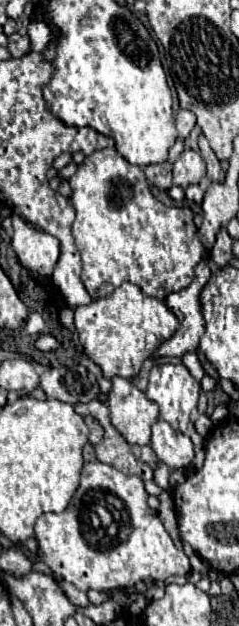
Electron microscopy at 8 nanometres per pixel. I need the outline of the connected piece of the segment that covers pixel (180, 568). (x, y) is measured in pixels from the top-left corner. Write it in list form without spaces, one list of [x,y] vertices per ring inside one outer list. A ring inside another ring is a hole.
[[[100,461],[84,463],[80,487],[62,513],[44,513],[36,521],[36,541],[40,545],[40,561],[46,563],[58,579],[70,581],[76,589],[108,591],[114,587],[134,585],[136,581],[164,581],[170,575],[186,575],[190,561],[184,551],[178,551],[160,523],[156,511],[148,507],[144,481],[136,475],[124,475],[118,469]]]

